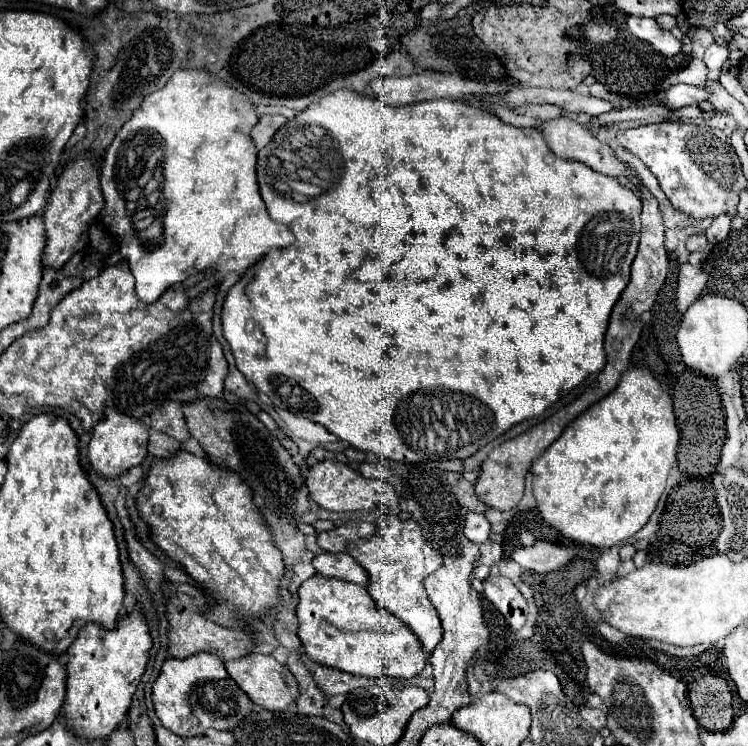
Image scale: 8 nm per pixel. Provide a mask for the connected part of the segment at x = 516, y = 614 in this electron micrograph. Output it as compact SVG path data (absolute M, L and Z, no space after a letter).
M487 576L483 580L485 596L507 618L513 630L519 630L527 620L527 602L517 586L507 576Z

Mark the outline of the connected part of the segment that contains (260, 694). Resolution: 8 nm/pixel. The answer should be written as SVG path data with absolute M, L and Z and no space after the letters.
M249 654L249 656L243 656L239 660L225 662L225 668L227 668L229 676L237 682L237 686L249 696L249 700L253 704L267 708L267 710L287 710L299 696L295 676L289 672L287 666L279 664L273 656Z

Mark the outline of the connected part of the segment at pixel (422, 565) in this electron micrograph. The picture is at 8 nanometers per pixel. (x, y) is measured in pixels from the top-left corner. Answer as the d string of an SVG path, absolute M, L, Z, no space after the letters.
M397 516L383 518L377 522L373 536L347 544L347 552L369 572L369 592L373 598L391 614L401 618L419 636L425 652L431 654L441 640L441 622L427 598L423 578L441 568L443 558L423 538L421 526L415 520L401 520Z

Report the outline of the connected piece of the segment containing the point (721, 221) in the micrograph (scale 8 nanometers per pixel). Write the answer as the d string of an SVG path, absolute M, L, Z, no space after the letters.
M727 214L717 216L717 218L713 220L713 224L711 224L711 226L705 230L707 242L709 242L711 246L719 244L721 240L725 240L725 236L729 234L729 230L731 230L731 218L729 218Z

